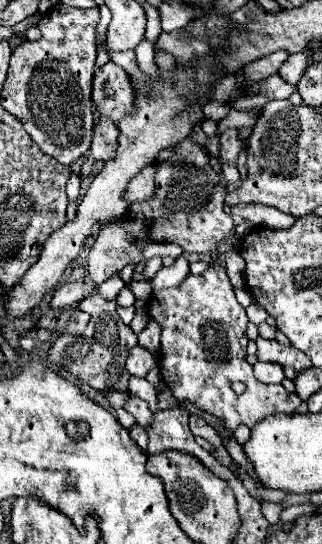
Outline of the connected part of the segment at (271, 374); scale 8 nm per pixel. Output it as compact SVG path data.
M257 360L253 364L253 370L255 370L255 378L261 380L263 384L281 384L281 380L285 378L281 364L275 364L275 362L259 362Z

